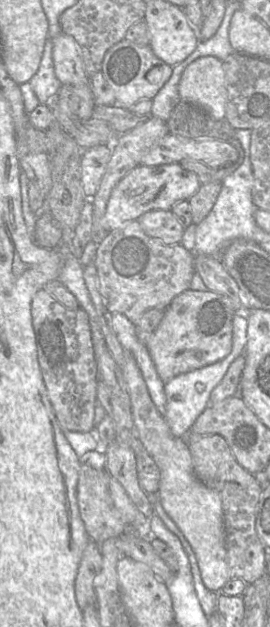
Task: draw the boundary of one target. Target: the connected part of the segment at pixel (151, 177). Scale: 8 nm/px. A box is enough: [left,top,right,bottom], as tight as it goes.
[98,163,202,239]

